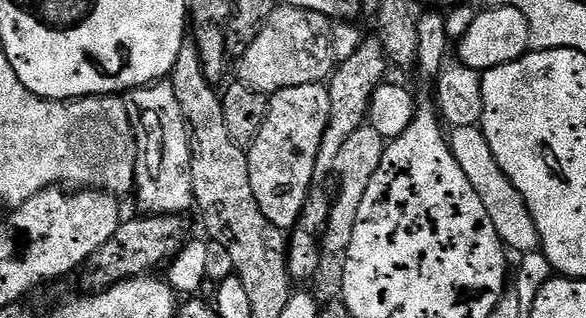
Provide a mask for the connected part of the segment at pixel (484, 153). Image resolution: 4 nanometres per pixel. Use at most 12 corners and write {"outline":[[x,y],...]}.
{"outline":[[481,127],[448,143],[503,245],[539,251],[536,222]]}

